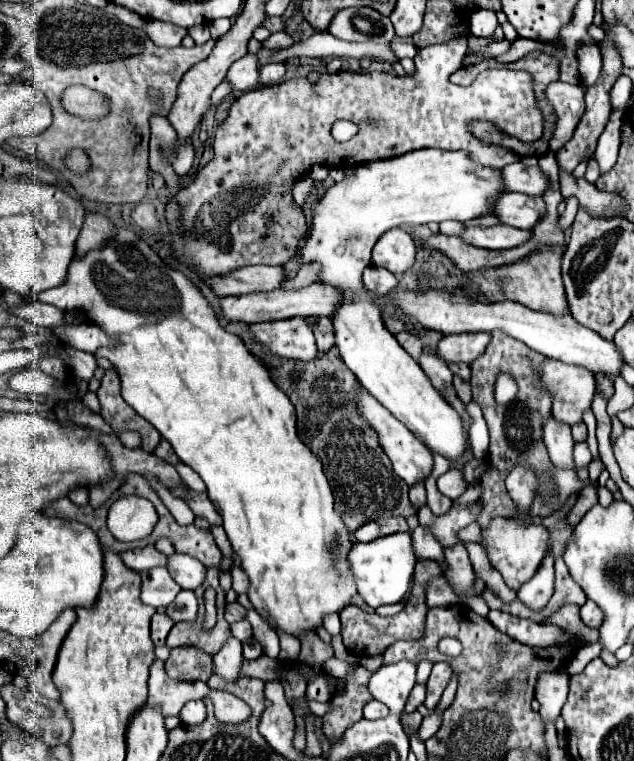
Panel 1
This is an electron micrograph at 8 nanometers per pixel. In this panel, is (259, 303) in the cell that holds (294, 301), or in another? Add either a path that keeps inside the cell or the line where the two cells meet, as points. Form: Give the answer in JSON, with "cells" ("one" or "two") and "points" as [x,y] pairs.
{"cells":"one","points":[[276,303]]}

